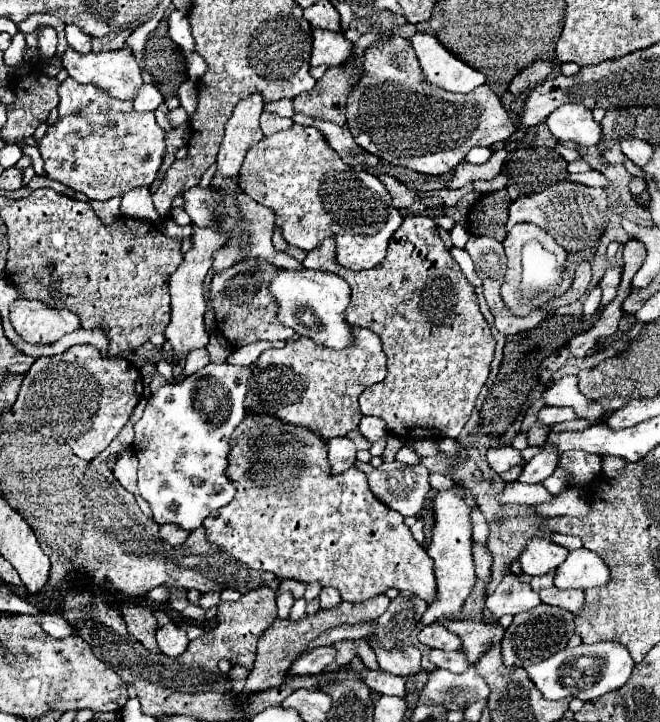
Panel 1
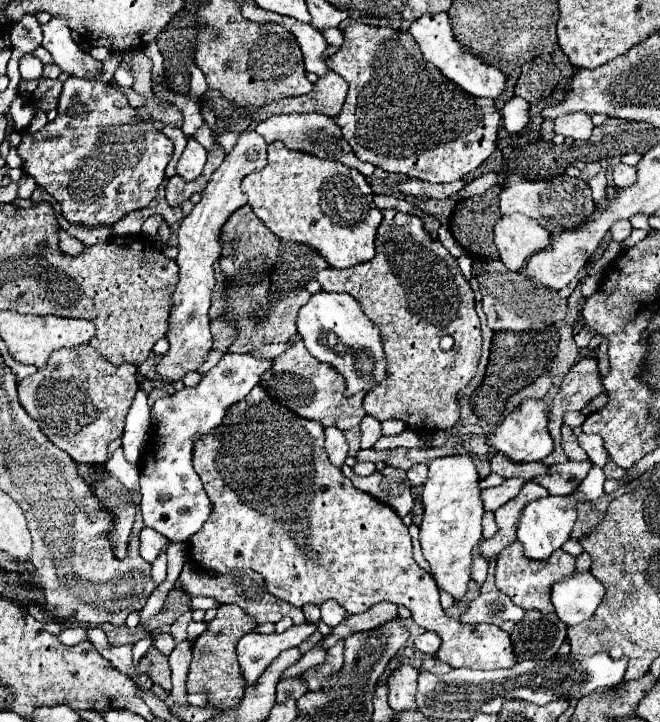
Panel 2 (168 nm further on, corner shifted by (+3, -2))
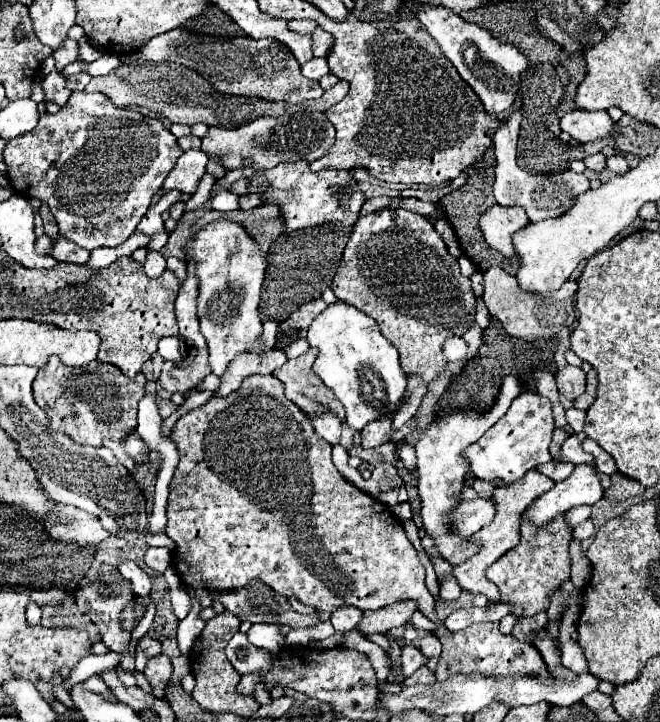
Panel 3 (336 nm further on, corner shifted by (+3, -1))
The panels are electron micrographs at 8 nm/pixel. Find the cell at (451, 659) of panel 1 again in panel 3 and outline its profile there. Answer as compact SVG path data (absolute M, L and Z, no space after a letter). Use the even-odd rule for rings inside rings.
M419 667L419 669L405 681L405 685L411 685L411 683L431 685L431 683L435 683L435 673L433 673L429 667Z

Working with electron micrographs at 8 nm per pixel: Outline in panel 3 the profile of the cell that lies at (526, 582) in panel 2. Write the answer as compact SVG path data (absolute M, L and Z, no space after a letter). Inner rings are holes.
M565 517L555 519L555 523L551 523L551 527L543 527L543 531L535 531L531 523L521 523L519 545L507 551L507 555L503 555L487 569L487 577L499 587L501 601L521 607L523 615L537 615L547 611L551 595L561 587L561 583L569 581L569 541L571 533L567 529Z

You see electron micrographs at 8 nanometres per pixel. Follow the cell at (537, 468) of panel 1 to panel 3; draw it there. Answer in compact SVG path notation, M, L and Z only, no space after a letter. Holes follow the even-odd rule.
M477 497L473 501L463 501L451 515L451 525L457 533L471 537L481 527L489 525L495 517L495 503L491 497Z

